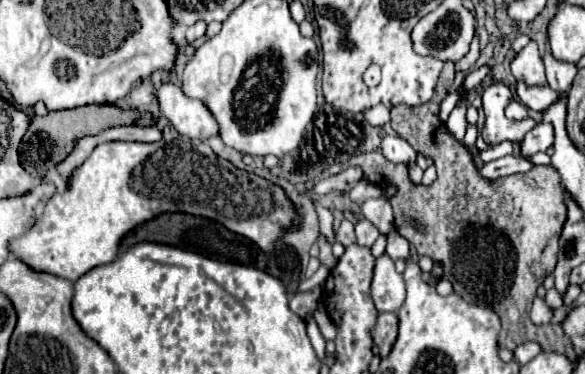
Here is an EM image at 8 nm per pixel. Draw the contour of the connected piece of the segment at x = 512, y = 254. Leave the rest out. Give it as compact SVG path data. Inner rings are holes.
M446 62L438 78L434 98L428 104L420 108L400 104L390 110L392 130L396 130L400 138L408 140L416 148L416 152L432 156L437 178L430 188L422 184L412 184L412 180L408 178L408 166L404 164L388 164L388 160L382 160L378 162L378 166L360 168L364 172L364 180L376 186L396 188L390 204L400 236L410 242L418 256L430 256L436 262L444 264L444 278L452 282L456 294L460 294L468 302L492 308L502 320L502 332L498 340L500 346L514 350L524 340L544 340L544 336L540 336L540 332L544 332L542 326L536 326L538 334L524 328L532 328L532 324L528 322L532 300L546 274L550 274L556 266L560 228L566 220L562 180L552 166L534 166L532 172L526 172L522 176L516 174L498 180L482 178L474 164L474 156L460 140L450 134L450 130L438 116L440 102L448 94L452 82L454 64ZM404 216L420 220L426 226L426 232L420 234L410 228ZM534 220L538 224L536 240L532 236ZM508 308L516 308L520 312L520 328L510 326L506 314Z

